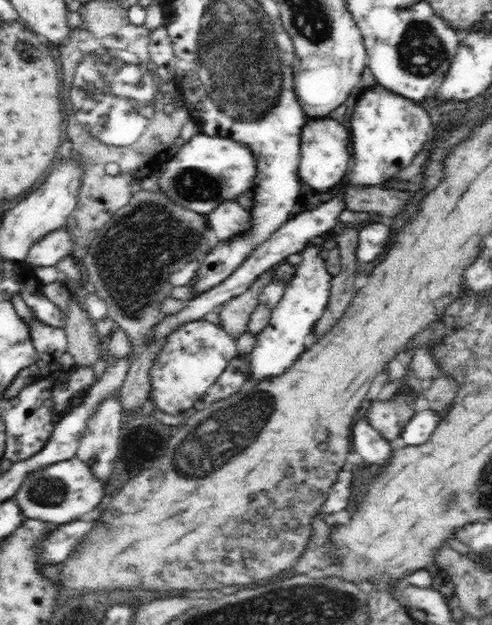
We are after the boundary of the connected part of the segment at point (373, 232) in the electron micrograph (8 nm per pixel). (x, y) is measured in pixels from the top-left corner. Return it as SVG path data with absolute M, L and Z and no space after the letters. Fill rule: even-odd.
M374 222L362 227L359 231L358 247L356 247L358 265L365 265L376 259L378 255L382 255L390 243L390 226Z

